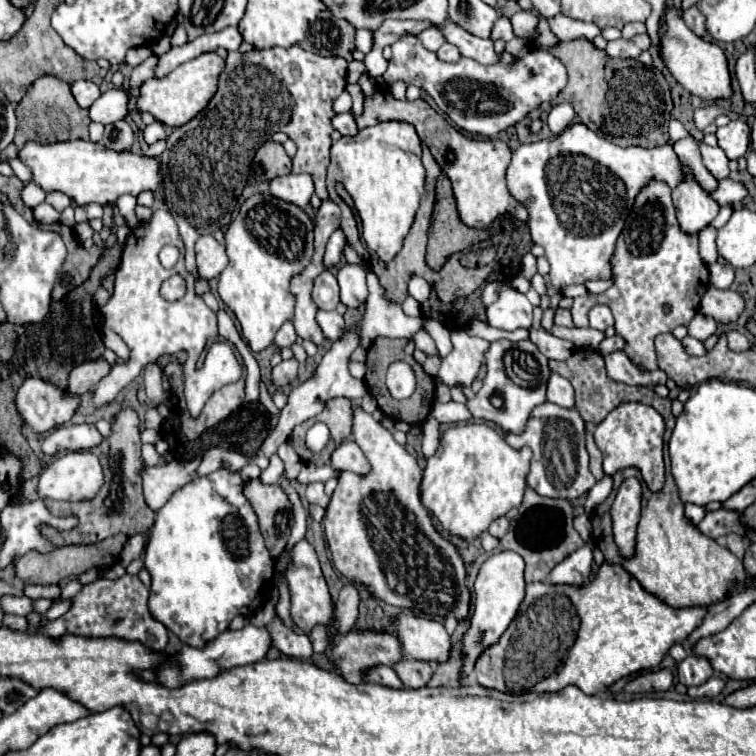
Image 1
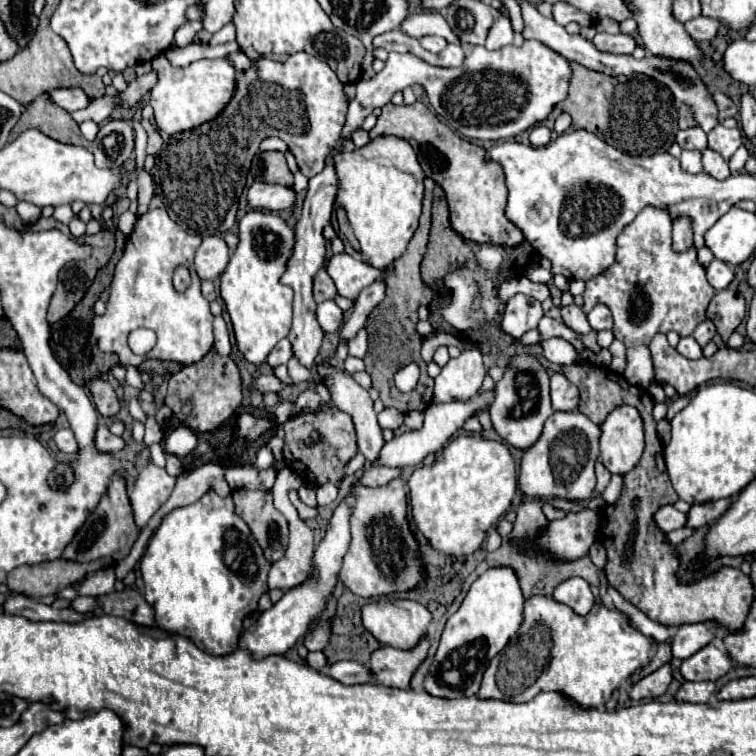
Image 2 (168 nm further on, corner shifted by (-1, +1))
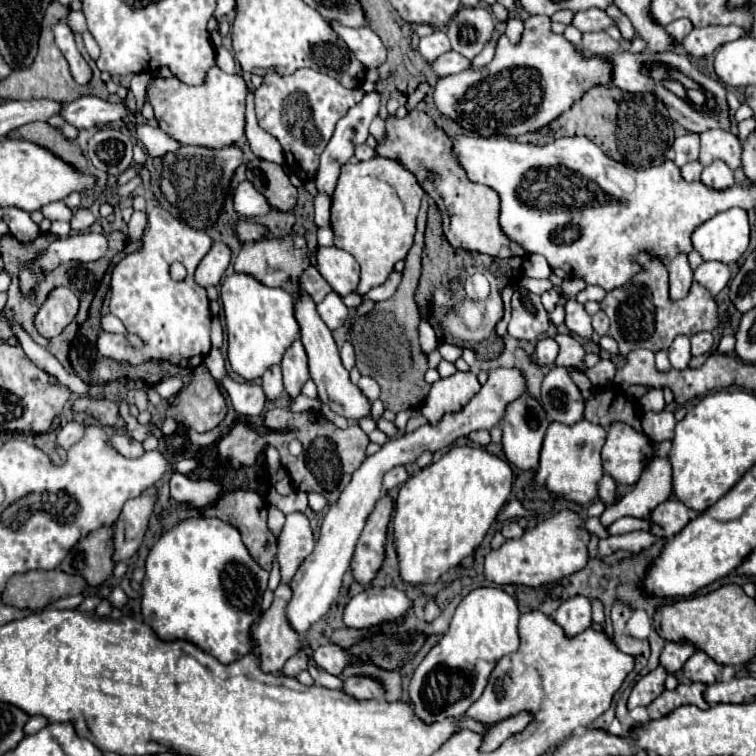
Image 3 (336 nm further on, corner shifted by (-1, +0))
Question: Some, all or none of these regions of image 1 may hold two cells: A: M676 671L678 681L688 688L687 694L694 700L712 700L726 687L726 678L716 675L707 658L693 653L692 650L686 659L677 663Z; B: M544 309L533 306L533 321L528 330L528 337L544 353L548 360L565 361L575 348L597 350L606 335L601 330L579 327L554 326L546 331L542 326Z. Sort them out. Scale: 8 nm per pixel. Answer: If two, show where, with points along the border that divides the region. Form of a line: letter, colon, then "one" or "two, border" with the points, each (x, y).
A: two, border (715, 675), (700, 684), (691, 685), (688, 688)
B: two, border (548, 331), (568, 340), (575, 347)

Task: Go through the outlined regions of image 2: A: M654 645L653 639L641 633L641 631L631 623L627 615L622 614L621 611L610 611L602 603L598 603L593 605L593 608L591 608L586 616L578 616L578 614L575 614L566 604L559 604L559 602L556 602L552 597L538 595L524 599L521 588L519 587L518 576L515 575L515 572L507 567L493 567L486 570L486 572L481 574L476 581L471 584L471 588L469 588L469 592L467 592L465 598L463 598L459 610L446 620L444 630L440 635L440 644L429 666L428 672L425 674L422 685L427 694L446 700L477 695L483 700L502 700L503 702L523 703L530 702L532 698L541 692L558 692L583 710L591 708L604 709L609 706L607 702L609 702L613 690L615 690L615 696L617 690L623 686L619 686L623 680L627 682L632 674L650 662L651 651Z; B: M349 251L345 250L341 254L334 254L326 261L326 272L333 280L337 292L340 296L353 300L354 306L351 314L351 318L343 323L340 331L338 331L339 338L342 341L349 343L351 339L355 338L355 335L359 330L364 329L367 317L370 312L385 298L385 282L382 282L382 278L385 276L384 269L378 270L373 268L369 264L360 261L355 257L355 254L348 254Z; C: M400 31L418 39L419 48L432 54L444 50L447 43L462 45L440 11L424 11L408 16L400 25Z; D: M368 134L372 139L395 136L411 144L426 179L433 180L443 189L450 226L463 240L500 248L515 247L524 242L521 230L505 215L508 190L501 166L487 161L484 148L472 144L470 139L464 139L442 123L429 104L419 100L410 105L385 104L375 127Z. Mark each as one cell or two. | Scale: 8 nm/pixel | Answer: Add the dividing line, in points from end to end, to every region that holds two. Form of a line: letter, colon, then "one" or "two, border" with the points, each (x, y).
A: two, border (524, 599), (521, 625), (509, 641), (490, 660), (484, 670), (476, 694)
B: two, border (380, 281), (375, 280), (367, 285), (354, 300)
C: two, border (418, 39), (423, 35), (434, 34), (439, 35), (448, 42)
D: one

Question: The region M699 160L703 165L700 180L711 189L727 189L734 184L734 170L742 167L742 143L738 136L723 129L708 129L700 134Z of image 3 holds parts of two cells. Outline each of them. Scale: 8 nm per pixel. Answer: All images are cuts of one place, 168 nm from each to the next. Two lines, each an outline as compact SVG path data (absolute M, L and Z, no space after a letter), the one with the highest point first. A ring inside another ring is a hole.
M708 129L700 134L699 160L703 168L713 160L720 160L729 165L731 170L742 167L742 143L738 136L723 129Z
M713 160L703 169L700 180L711 189L727 189L734 184L734 170L723 161Z

